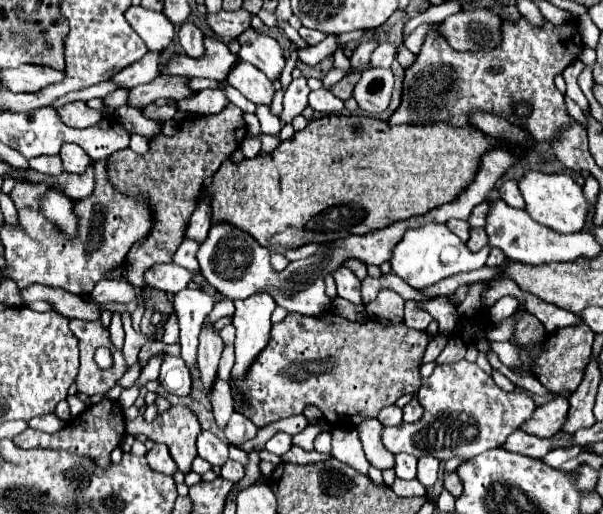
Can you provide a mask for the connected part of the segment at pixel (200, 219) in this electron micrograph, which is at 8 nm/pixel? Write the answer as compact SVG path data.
M200 203L194 213L190 215L190 225L186 227L186 239L194 239L196 243L202 243L210 229L210 205Z

